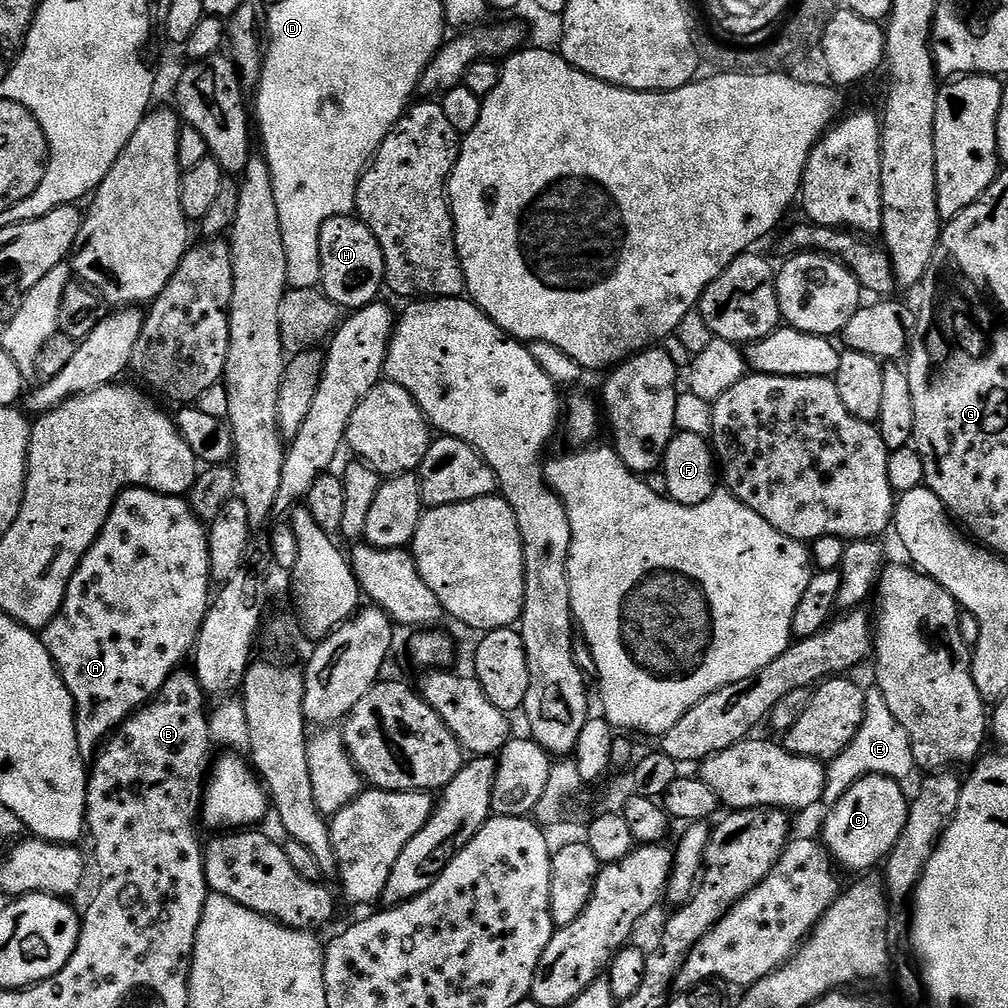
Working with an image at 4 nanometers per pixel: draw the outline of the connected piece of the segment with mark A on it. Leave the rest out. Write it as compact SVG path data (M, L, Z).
M125 488L119 498L114 502L112 512L106 518L106 526L98 534L98 538L90 546L88 553L82 558L82 562L76 568L76 572L70 578L70 586L66 590L66 598L60 607L60 613L43 629L42 639L50 658L55 662L60 671L60 677L64 679L66 690L70 690L72 701L76 707L76 733L78 734L78 746L80 755L85 758L95 757L98 749L104 741L140 708L162 690L166 681L171 678L173 672L181 667L184 659L189 659L190 653L195 649L196 639L200 633L202 622L208 613L210 592L208 596L208 584L210 585L210 558L208 557L208 528L205 521L199 520L192 513L184 496L167 496L161 492L152 492L148 488Z

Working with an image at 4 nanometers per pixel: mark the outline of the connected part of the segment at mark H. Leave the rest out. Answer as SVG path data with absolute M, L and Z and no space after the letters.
M355 215L335 216L326 222L320 231L320 283L319 287L341 310L365 308L373 303L385 287L384 255L378 246L378 238Z

